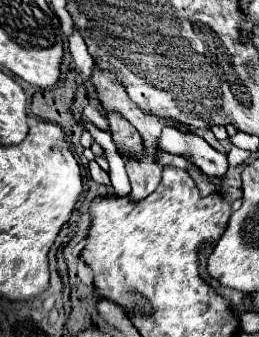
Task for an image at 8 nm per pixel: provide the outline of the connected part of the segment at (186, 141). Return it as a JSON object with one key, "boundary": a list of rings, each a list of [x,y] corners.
{"boundary":[[[166,125],[158,137],[158,147],[162,151],[186,157],[192,165],[196,165],[208,177],[222,177],[228,169],[226,157],[192,131],[186,133]]]}

